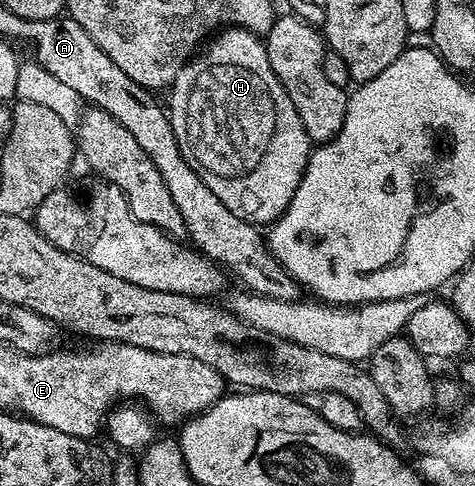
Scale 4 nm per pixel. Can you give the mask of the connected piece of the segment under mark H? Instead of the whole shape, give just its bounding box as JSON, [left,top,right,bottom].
[167,29,311,228]

